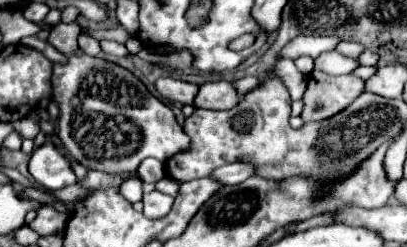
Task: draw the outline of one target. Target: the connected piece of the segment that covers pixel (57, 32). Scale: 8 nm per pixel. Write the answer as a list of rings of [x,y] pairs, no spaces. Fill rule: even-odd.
[[[76,21],[71,23],[60,22],[51,28],[48,42],[61,53],[70,56],[79,49],[77,38],[80,32],[81,27]]]

